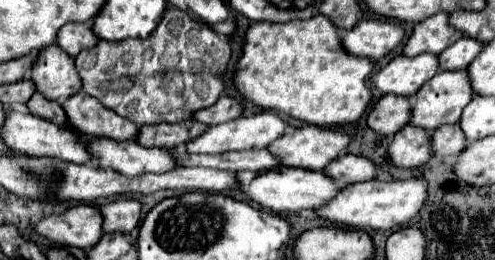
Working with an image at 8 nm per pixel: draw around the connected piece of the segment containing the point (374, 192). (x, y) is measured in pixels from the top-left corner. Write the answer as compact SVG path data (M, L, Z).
M367 180L359 184L349 184L339 190L335 198L325 202L323 206L315 208L315 216L321 220L329 220L331 224L345 226L345 228L395 228L399 224L407 224L421 208L423 200L427 196L427 182L425 180L391 180L391 182L381 182L381 180Z

